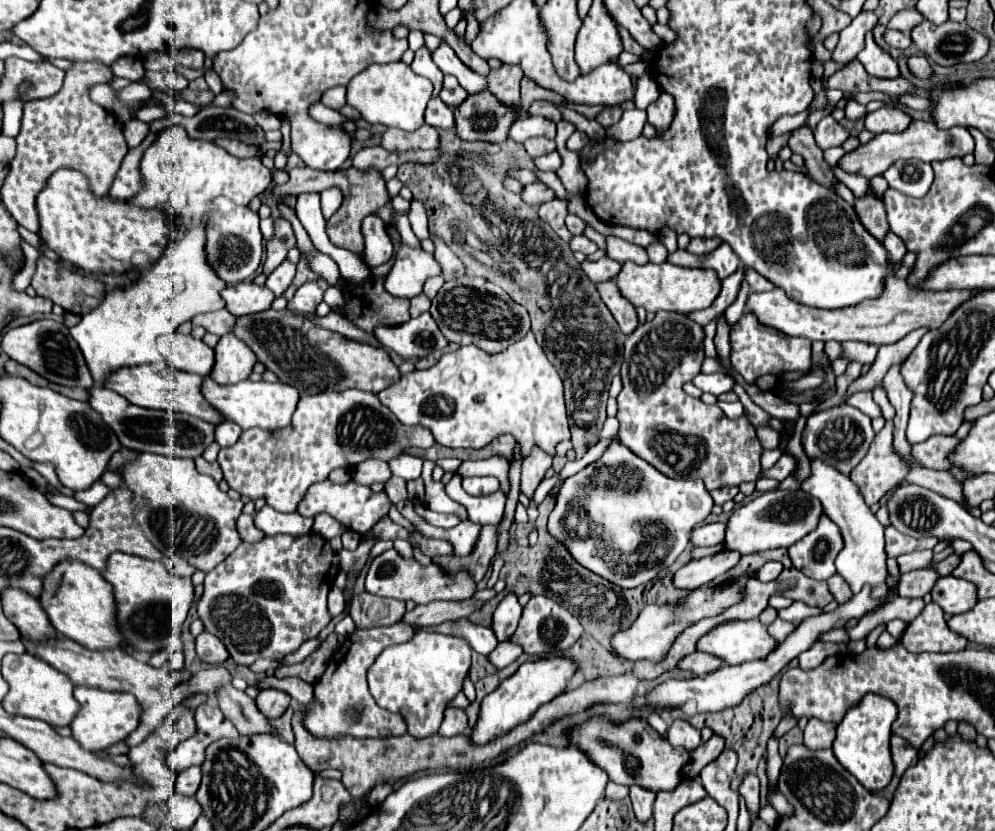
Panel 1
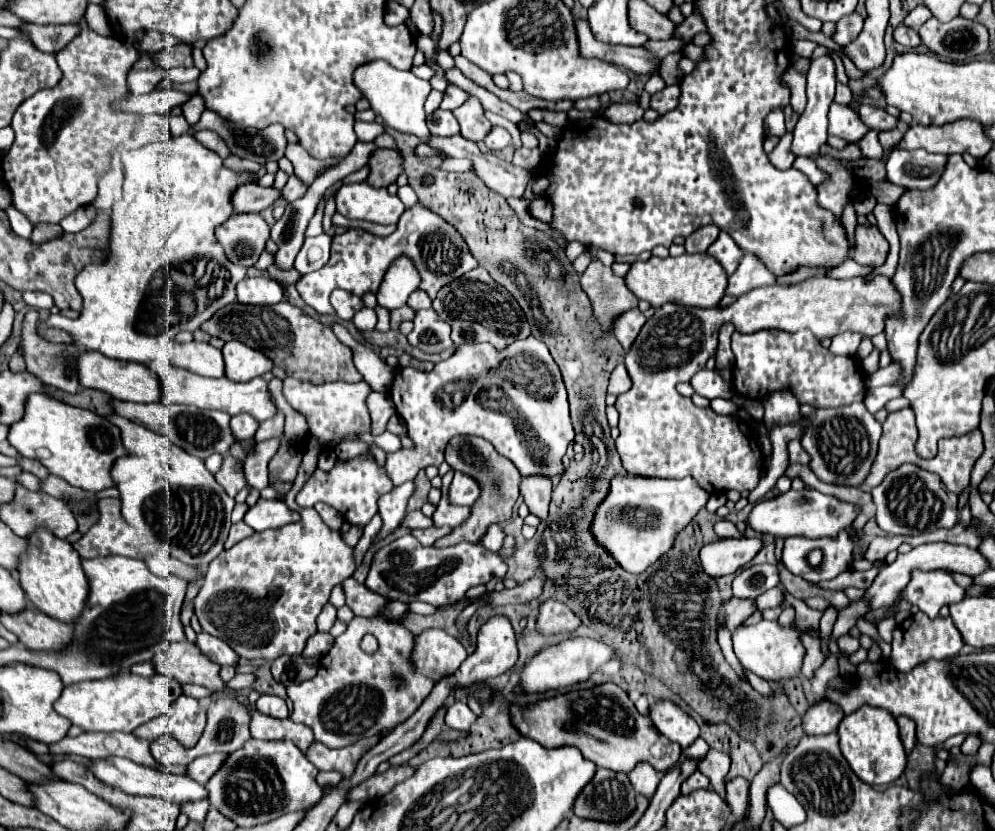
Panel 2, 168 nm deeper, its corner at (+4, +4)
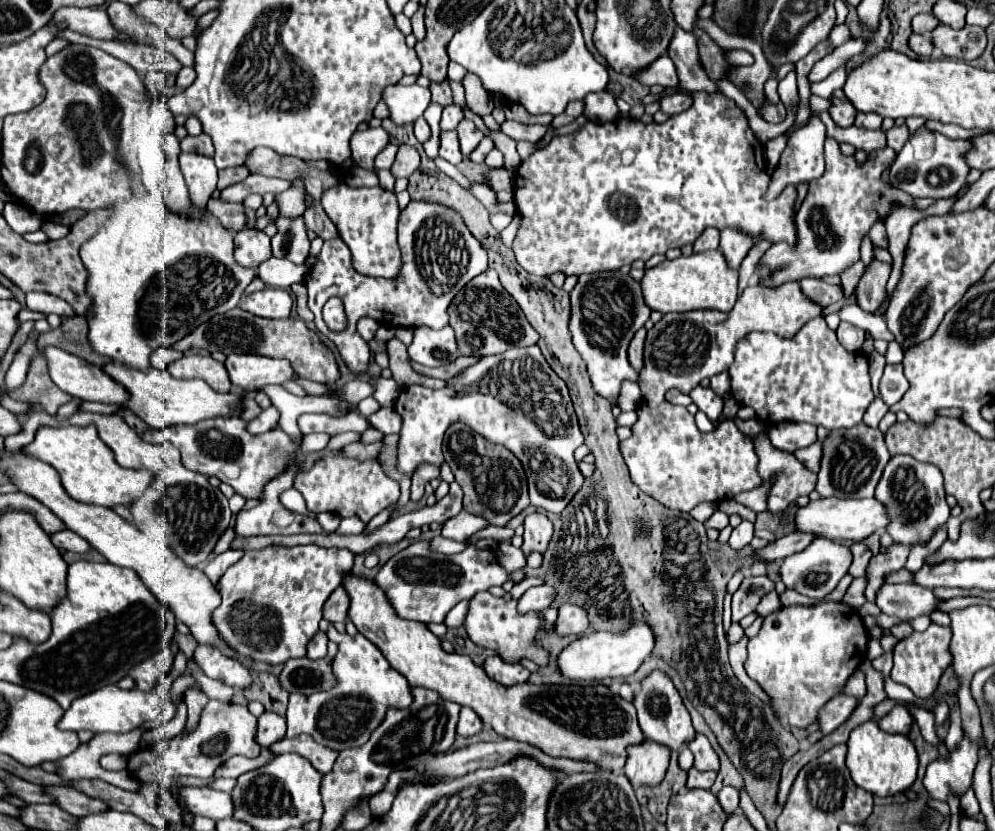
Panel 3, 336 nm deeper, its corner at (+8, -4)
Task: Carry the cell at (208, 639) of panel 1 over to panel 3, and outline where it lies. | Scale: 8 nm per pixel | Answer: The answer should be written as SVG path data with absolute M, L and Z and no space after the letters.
M208 645L196 647L194 661L210 679L218 679L234 689L244 691L252 685L252 673L244 665L240 665L240 661L232 661L230 657L224 657L220 651L208 649Z

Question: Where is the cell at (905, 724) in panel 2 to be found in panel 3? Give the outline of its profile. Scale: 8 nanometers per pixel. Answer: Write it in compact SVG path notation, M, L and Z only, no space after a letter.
M894 707L888 715L876 719L876 723L886 733L908 735L910 733L910 725L912 725L912 715L908 713L906 707Z

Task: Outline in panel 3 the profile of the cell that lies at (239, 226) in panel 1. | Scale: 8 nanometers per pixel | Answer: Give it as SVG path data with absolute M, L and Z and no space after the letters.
M242 229L234 237L234 245L236 245L236 261L240 261L240 265L258 267L260 263L272 257L270 237L264 231Z

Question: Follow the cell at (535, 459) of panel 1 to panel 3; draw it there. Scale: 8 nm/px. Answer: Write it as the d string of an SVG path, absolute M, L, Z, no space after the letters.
M544 513L528 515L524 521L524 543L520 547L524 551L524 557L528 557L532 551L544 555L552 539L552 533L554 533L554 525Z

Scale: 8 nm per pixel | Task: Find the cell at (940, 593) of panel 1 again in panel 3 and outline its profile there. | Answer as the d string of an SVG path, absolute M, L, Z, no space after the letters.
M884 583L876 591L876 605L882 613L900 619L916 619L920 615L932 613L938 599L934 593L920 585L896 585Z

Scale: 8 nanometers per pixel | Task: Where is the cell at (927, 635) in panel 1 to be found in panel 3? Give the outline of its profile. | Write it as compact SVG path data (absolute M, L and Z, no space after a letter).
M930 625L924 633L912 633L910 637L902 639L896 649L894 649L894 667L892 667L892 681L906 685L916 697L920 699L928 699L934 689L938 687L938 679L940 675L946 671L946 667L952 663L952 655L950 655L950 629L940 627L940 625Z

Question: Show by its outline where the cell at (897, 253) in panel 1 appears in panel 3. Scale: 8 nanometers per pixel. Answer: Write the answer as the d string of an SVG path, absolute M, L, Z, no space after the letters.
M808 277L808 279L802 279L800 281L800 289L802 293L816 305L820 307L828 307L836 301L842 299L842 289L836 287L836 285L830 285L818 277Z

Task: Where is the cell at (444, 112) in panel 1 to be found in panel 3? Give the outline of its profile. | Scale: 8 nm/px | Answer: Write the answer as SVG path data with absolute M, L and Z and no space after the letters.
M442 131L442 135L440 135L440 157L452 165L458 165L464 159L464 155L460 153L456 131L448 131L448 133Z

